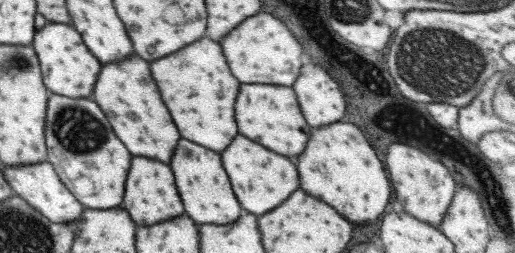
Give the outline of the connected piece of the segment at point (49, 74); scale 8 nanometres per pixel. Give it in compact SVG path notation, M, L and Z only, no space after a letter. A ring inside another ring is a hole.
M48 22L49 25L35 31L31 49L37 55L43 85L57 95L73 99L89 97L97 79L100 67L99 60L86 48L78 31L71 24Z

